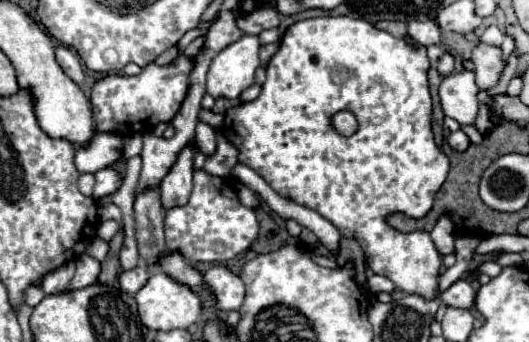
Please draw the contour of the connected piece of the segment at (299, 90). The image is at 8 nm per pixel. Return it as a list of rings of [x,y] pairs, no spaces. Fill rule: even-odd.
[[[316,17],[316,19],[304,19],[294,23],[292,27],[286,29],[284,37],[280,39],[280,47],[274,53],[274,57],[270,59],[268,67],[266,67],[266,81],[262,85],[260,95],[250,101],[250,103],[242,103],[240,107],[232,107],[226,111],[224,115],[224,125],[222,125],[222,135],[234,143],[240,151],[238,159],[240,163],[248,165],[250,169],[254,169],[260,177],[264,177],[270,187],[286,197],[292,199],[308,209],[318,211],[322,217],[326,217],[330,223],[334,223],[340,233],[344,237],[354,237],[360,241],[364,255],[368,257],[370,269],[378,275],[384,275],[388,279],[392,279],[392,283],[396,285],[396,289],[404,291],[404,293],[412,293],[412,295],[420,295],[424,299],[434,299],[438,297],[438,281],[440,281],[440,269],[442,269],[442,255],[438,253],[438,249],[434,247],[430,235],[426,231],[412,231],[412,233],[400,233],[396,229],[392,229],[386,223],[386,215],[392,211],[402,211],[410,217],[424,217],[432,203],[434,203],[434,195],[438,193],[438,189],[442,187],[446,175],[448,175],[448,167],[450,161],[448,157],[442,153],[442,149],[436,145],[434,141],[434,133],[430,127],[430,115],[432,115],[432,99],[430,99],[430,91],[428,91],[428,79],[426,79],[426,71],[430,67],[428,55],[426,55],[426,47],[418,47],[412,49],[404,39],[398,39],[386,31],[376,29],[374,25],[370,25],[368,21],[362,19],[352,19],[352,17]],[[338,111],[350,111],[356,115],[358,119],[358,131],[352,137],[342,137],[334,131],[334,127],[330,125],[330,119],[334,113]]]

